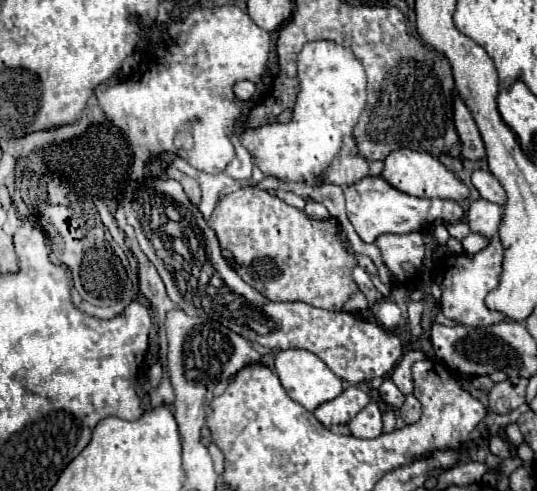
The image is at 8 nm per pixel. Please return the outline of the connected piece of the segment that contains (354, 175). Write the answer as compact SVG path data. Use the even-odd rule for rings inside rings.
M352 136L343 139L341 153L331 161L329 169L325 171L325 177L321 177L321 183L333 183L333 185L353 185L353 181L361 181L361 177L369 175L367 161L357 153L357 147L353 143Z

